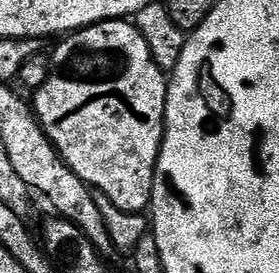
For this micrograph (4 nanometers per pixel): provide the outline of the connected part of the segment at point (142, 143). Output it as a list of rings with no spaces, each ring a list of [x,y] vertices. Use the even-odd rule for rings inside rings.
[[[114,20],[111,22],[96,22],[93,26],[84,26],[82,30],[74,30],[68,36],[62,37],[61,42],[51,53],[51,65],[49,75],[45,83],[32,95],[31,105],[37,120],[45,130],[45,135],[57,149],[61,159],[80,176],[86,186],[92,188],[96,193],[107,196],[115,208],[125,210],[129,214],[140,214],[150,209],[155,198],[155,183],[157,180],[157,157],[161,151],[161,141],[165,135],[165,101],[169,84],[167,74],[155,59],[153,49],[149,46],[149,39],[145,37],[140,29],[132,26],[129,20]]]

